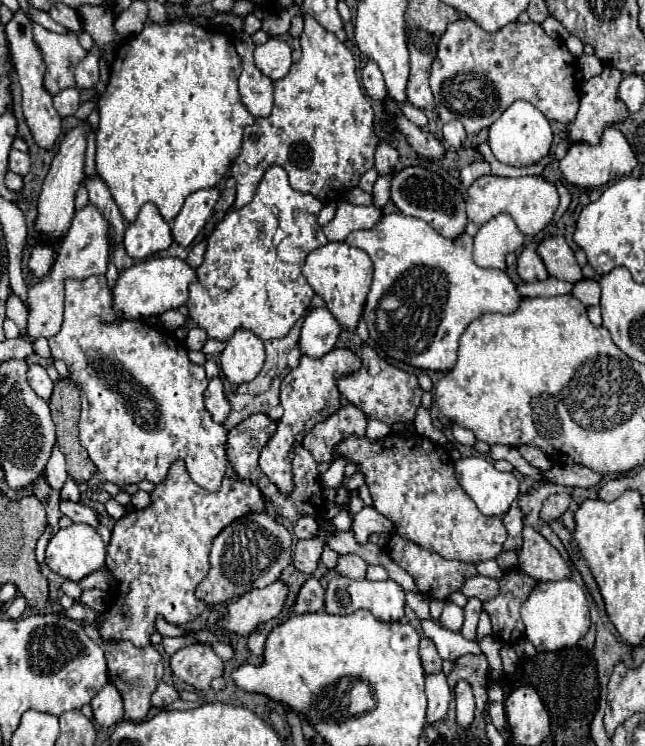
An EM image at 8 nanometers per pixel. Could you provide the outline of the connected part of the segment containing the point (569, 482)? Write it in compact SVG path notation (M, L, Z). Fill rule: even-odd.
M573 464L573 466L557 466L557 468L551 468L547 472L543 472L547 480L555 482L555 484L561 484L561 486L579 486L579 488L589 488L589 486L595 486L603 480L601 474L585 468L585 466L579 466L579 464Z

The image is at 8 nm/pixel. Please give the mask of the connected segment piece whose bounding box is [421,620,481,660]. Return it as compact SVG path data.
M421 620L421 628L423 628L423 634L433 640L443 660L457 660L463 654L481 654L481 648L477 642L469 642L459 632L441 628L433 620Z

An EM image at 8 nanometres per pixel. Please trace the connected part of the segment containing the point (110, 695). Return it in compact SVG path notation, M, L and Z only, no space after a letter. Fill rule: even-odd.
M105 684L91 700L93 718L101 726L113 726L123 718L123 700L113 684Z

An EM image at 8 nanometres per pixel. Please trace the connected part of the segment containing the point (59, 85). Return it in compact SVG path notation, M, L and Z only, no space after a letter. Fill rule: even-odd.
M33 24L33 38L43 50L47 72L45 72L45 88L51 94L57 94L65 88L75 86L75 66L87 56L87 50L81 48L75 32L49 32L39 24Z

